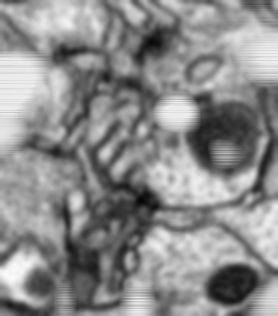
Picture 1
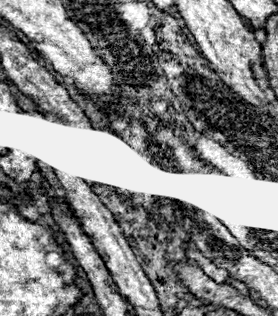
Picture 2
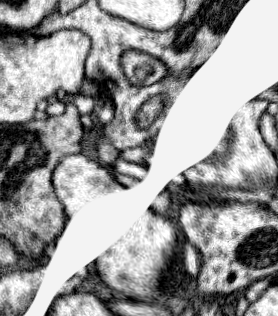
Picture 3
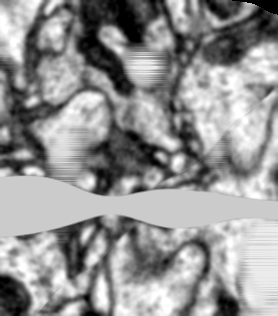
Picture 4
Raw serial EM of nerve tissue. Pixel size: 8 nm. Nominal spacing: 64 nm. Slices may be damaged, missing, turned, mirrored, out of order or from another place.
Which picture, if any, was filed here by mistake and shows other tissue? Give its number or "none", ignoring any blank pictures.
2

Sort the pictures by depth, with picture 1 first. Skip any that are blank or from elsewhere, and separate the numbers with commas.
1, 4, 3

